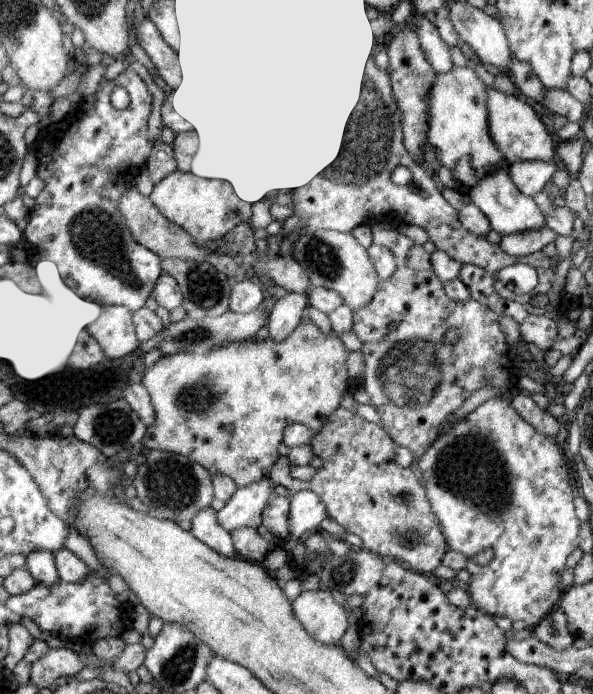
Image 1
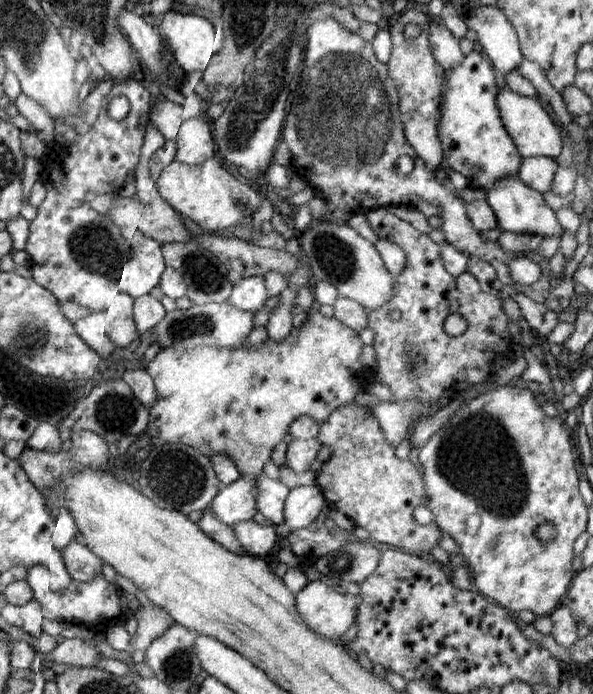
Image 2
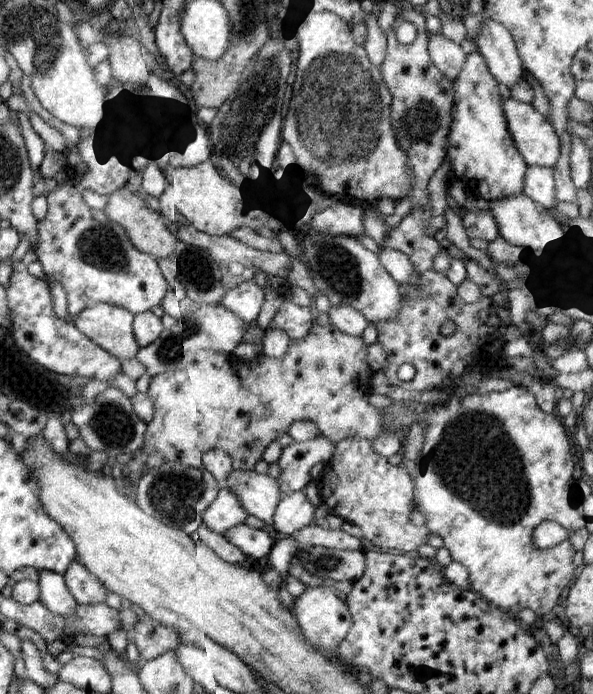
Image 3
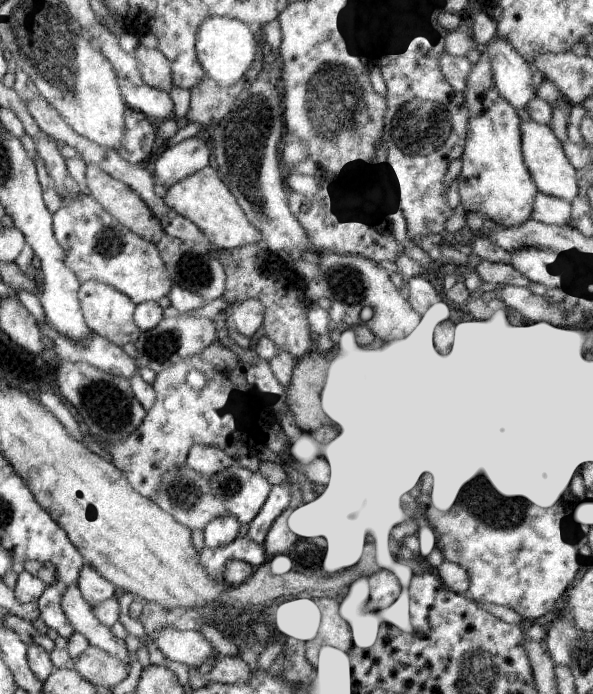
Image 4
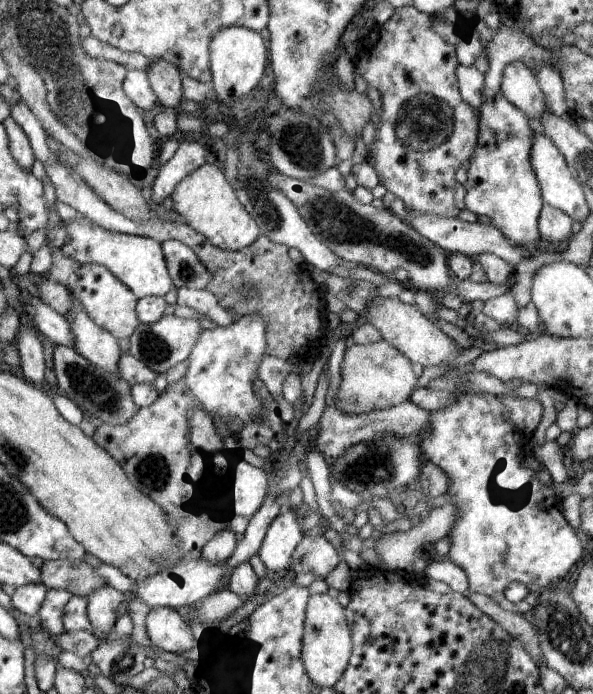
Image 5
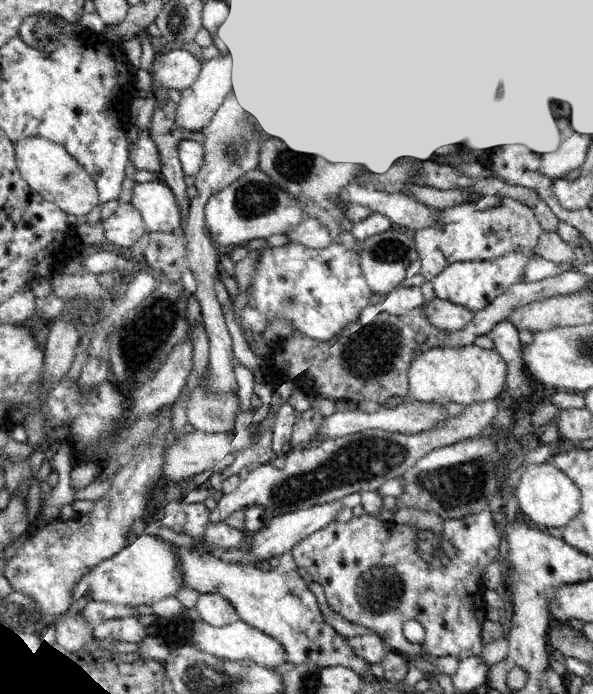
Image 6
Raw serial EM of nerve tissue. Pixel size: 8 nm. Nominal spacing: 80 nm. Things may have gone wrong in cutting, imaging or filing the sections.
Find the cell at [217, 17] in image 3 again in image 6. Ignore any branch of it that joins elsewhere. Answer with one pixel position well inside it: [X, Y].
[547, 497]

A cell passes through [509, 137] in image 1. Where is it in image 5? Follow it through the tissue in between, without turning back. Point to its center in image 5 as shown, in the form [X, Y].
[558, 188]

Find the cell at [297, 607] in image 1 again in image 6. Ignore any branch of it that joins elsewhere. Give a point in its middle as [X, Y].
[49, 169]

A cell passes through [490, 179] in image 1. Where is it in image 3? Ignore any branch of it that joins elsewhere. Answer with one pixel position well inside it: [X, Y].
[521, 221]

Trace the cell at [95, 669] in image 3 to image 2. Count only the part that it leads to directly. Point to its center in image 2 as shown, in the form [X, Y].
[77, 653]

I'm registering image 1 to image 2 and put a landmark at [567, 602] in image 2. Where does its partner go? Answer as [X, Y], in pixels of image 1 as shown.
[564, 612]

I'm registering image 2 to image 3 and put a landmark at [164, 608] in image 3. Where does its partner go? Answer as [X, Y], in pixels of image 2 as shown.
[166, 590]

